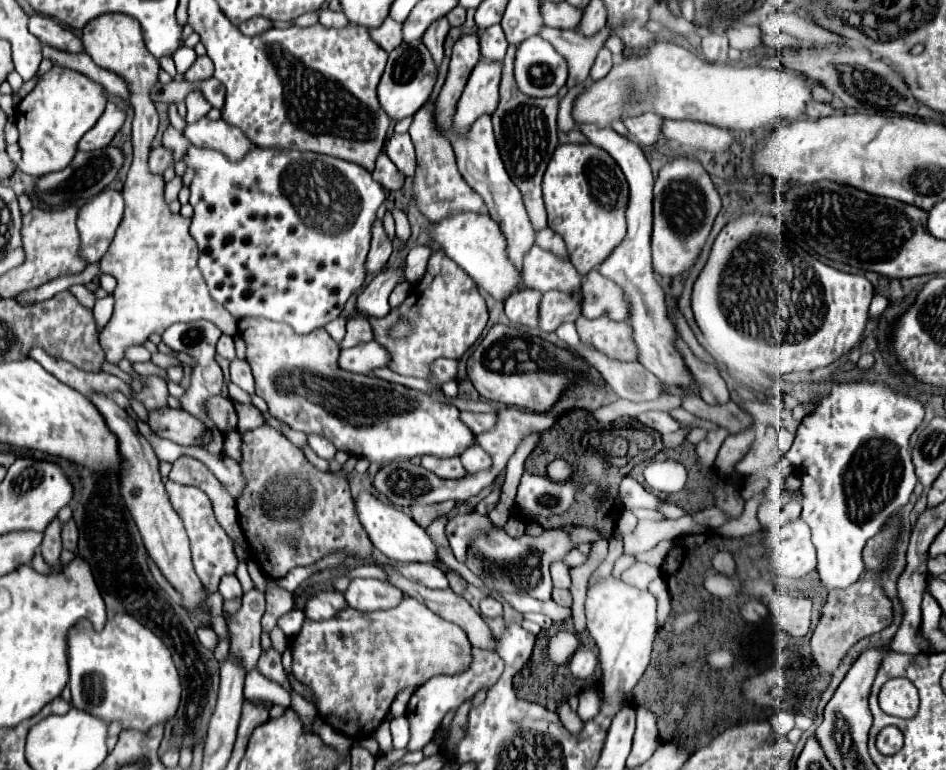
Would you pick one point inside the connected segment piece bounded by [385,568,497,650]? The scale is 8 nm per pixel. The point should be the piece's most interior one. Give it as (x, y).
(446, 603)

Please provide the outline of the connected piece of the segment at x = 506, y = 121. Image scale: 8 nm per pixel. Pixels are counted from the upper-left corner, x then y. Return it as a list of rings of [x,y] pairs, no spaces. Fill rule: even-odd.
[[[509,46],[507,56],[503,60],[503,78],[501,78],[501,88],[499,88],[499,106],[495,114],[491,116],[493,120],[493,132],[497,140],[499,154],[503,158],[505,170],[515,182],[515,186],[523,194],[523,202],[527,208],[527,214],[535,226],[535,230],[541,230],[547,226],[547,212],[541,196],[541,178],[545,174],[545,168],[549,164],[551,154],[557,148],[557,106],[559,98],[531,98],[525,96],[513,78],[513,60],[515,60],[515,46]]]

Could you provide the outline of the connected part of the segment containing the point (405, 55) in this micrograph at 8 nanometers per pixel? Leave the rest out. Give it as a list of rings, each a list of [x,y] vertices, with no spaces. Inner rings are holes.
[[[421,40],[409,42],[409,44],[403,42],[389,54],[389,62],[387,62],[383,78],[377,86],[379,102],[393,120],[413,116],[429,100],[435,82],[437,82],[437,66],[435,66],[429,50],[423,46],[423,42]]]

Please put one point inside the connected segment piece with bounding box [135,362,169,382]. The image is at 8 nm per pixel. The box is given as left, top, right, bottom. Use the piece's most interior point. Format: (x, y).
(148, 369)

